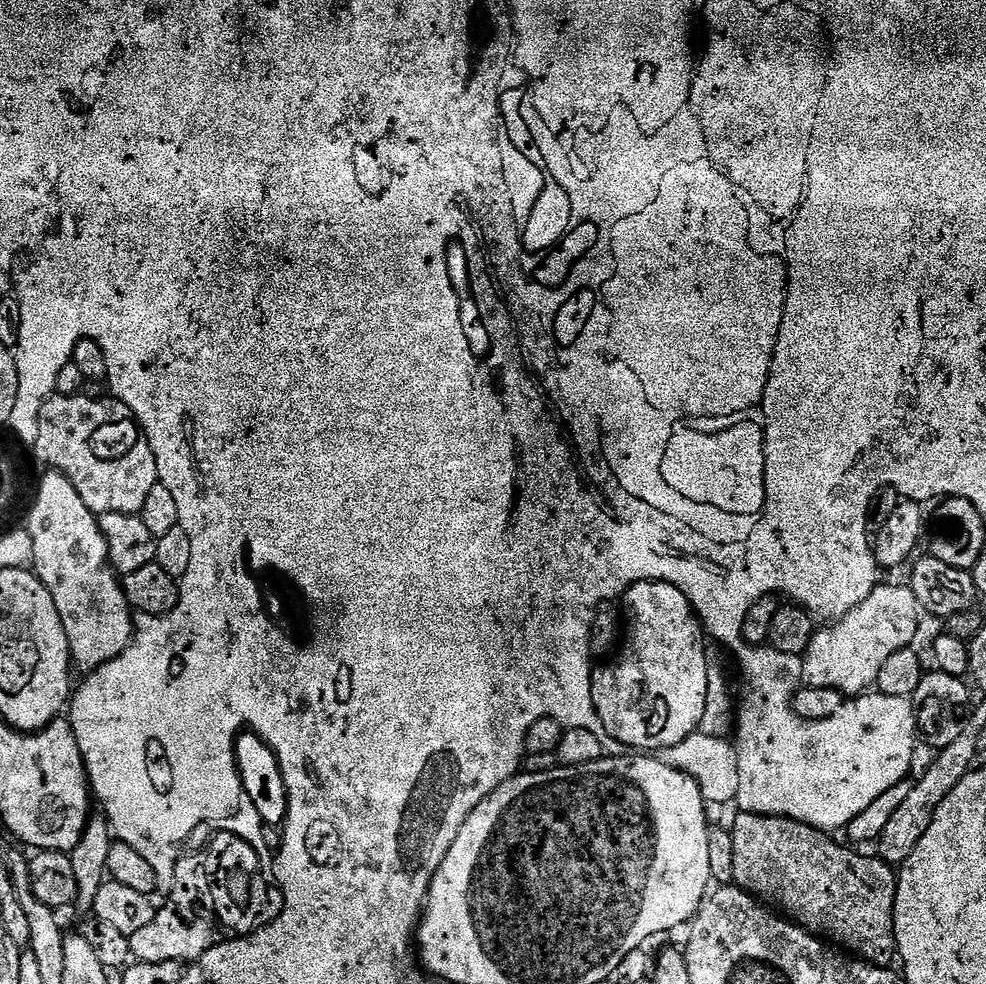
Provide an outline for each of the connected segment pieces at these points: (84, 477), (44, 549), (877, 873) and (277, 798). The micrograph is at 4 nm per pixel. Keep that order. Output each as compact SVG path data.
M53 394L45 400L40 411L39 420L34 424L34 445L44 464L50 462L64 468L76 486L84 495L90 509L97 514L101 512L117 512L131 516L143 513L146 498L150 498L150 490L158 483L160 475L154 450L150 450L150 442L140 431L135 416L121 400L95 400L89 394L78 396L61 396Z
M46 476L43 491L40 504L35 506L32 515L31 529L36 539L32 564L36 577L46 586L46 590L50 590L54 606L58 606L58 614L62 618L72 651L72 663L79 671L81 668L81 673L87 674L118 658L130 647L134 635L134 609L128 603L121 577L108 559L106 538L100 529L99 519L91 520L86 514L82 514L82 506L75 500L70 486L64 484L63 478Z
M737 811L735 815L736 821L730 824L734 842L732 879L735 887L743 888L765 905L779 910L792 923L839 946L853 957L876 964L880 968L889 967L893 963L891 960L897 959L894 906L898 872L893 865L887 864L876 854L863 856L860 853L863 851L847 843L844 845L831 840L827 831L811 828L808 824L785 816L759 816L753 812L742 811Z
M246 722L237 729L233 741L233 761L238 766L235 781L239 786L248 786L240 790L236 810L242 811L244 804L250 804L260 820L260 828L270 824L290 824L290 810L294 810L294 798L290 796L289 774L286 770L286 759L282 758L269 735L259 732L251 722Z

